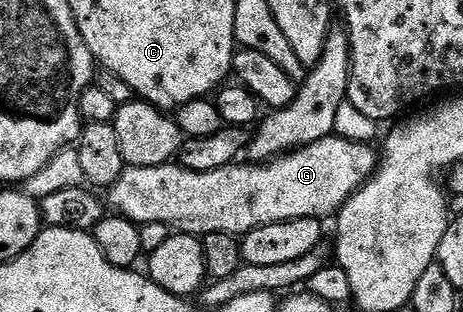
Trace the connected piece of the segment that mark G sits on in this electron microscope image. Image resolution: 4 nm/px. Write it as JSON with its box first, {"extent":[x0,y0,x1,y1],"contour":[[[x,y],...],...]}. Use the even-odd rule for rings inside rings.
{"extent":[106,133,378,237],"contour":[[[340,133],[327,135],[322,141],[314,141],[287,155],[280,155],[269,163],[237,161],[231,167],[210,169],[210,173],[198,173],[186,169],[179,163],[163,163],[149,167],[125,166],[122,177],[107,188],[106,203],[117,215],[125,215],[137,225],[161,223],[173,232],[182,235],[203,237],[210,233],[226,233],[243,237],[259,227],[274,225],[295,219],[331,220],[344,206],[346,201],[362,190],[368,180],[376,173],[378,151],[364,143],[343,139]]]}

